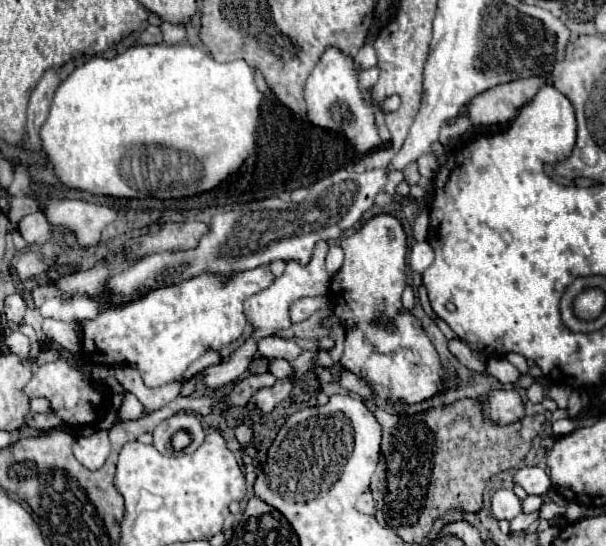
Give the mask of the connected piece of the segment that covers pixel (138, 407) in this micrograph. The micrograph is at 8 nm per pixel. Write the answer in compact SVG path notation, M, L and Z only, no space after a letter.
M131 393L125 395L125 401L123 401L123 407L119 409L119 417L121 419L139 419L143 417L145 411L143 411L143 405L139 403L139 399Z

